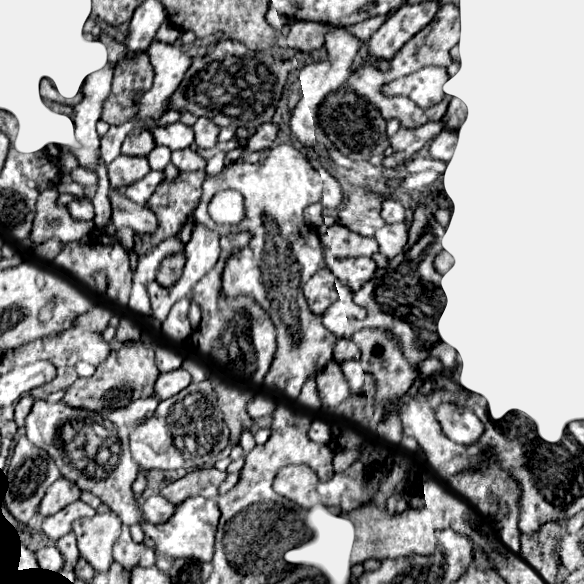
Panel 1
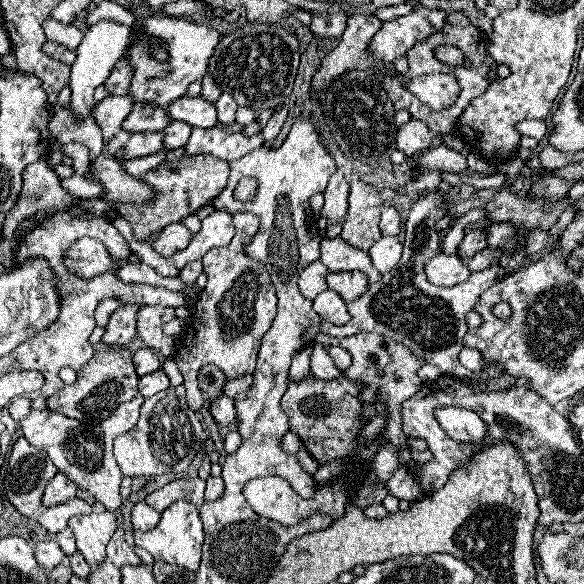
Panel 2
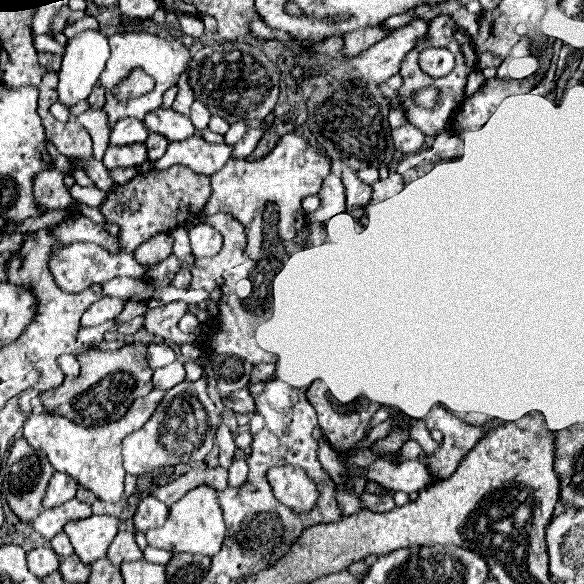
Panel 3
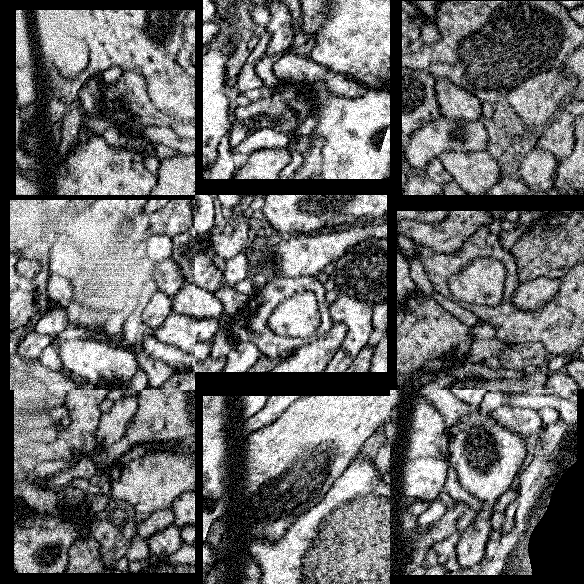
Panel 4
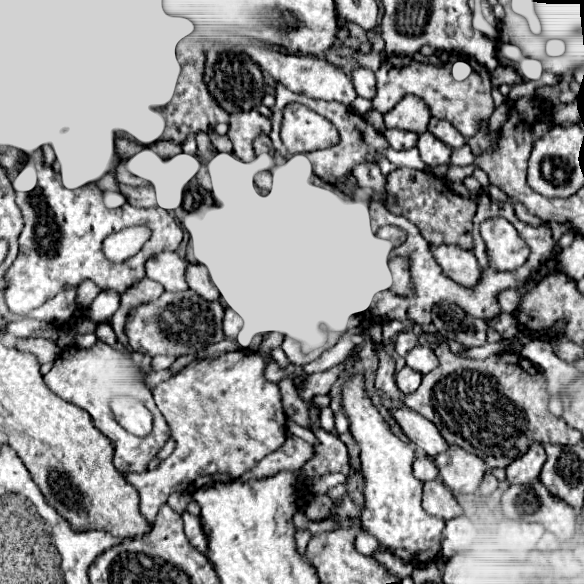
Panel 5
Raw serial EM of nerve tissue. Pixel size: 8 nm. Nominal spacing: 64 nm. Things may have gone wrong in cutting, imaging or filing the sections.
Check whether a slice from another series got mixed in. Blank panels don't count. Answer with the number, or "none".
none

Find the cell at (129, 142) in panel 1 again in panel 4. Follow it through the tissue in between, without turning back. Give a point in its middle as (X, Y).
(158, 521)

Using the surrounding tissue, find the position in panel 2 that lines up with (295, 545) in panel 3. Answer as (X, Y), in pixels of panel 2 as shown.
(276, 560)

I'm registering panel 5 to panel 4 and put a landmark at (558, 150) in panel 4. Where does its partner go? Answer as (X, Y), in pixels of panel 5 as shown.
(439, 512)

